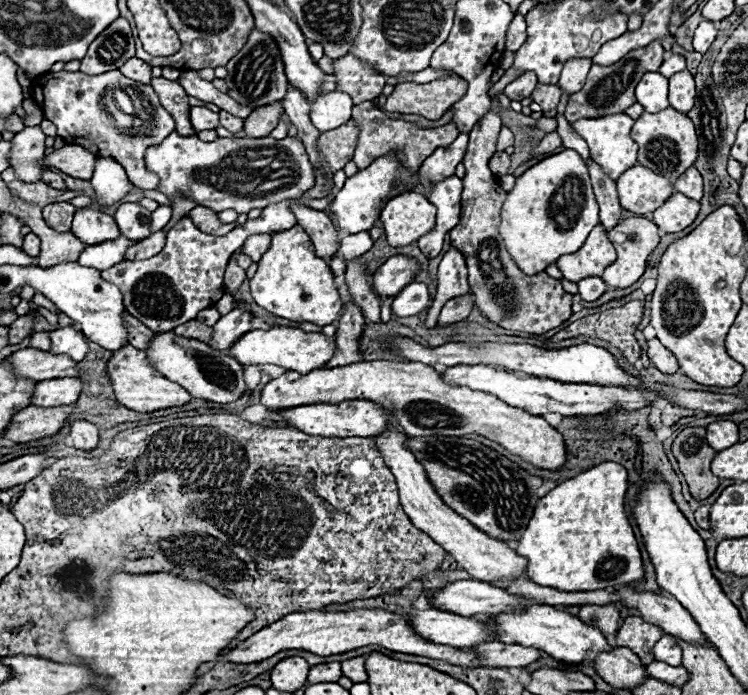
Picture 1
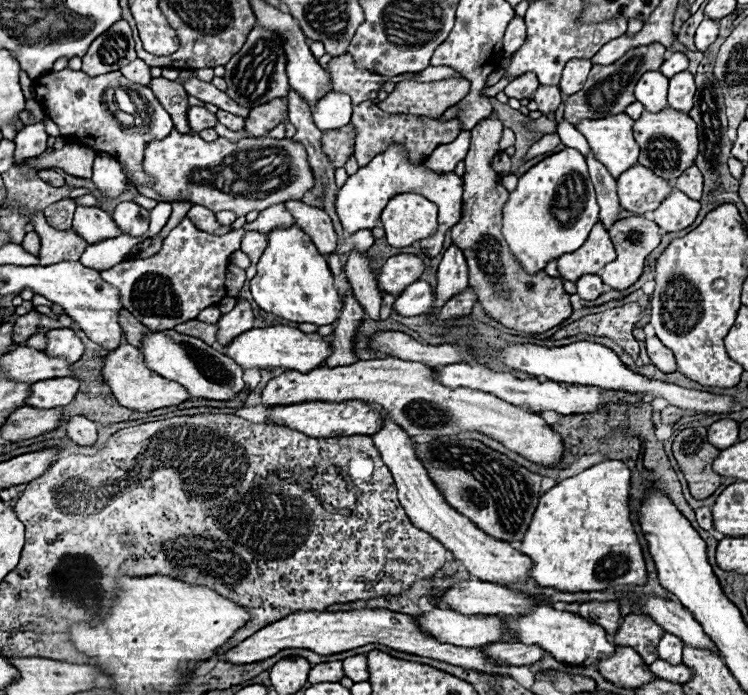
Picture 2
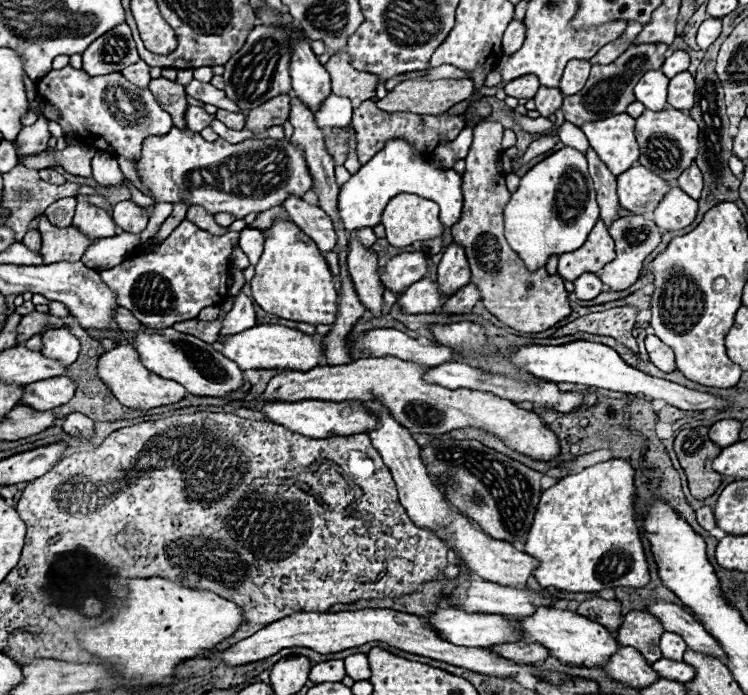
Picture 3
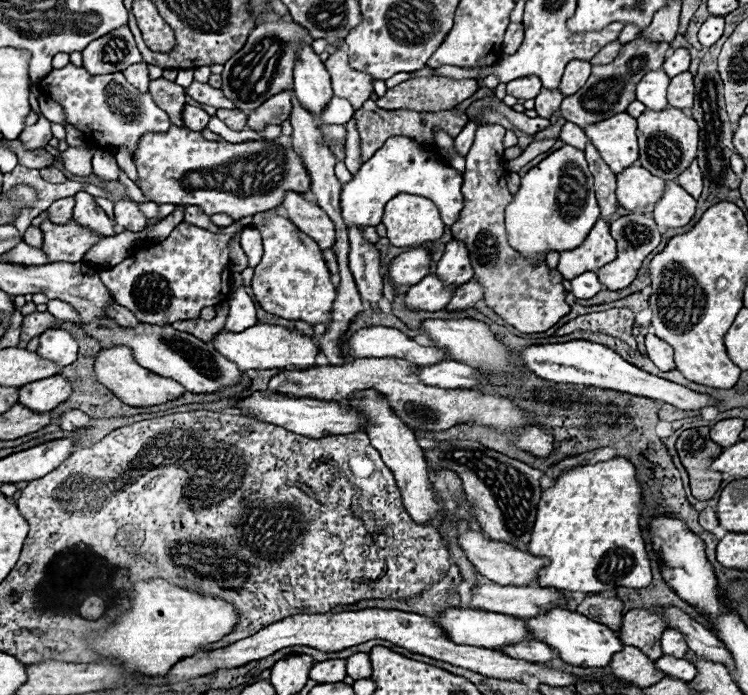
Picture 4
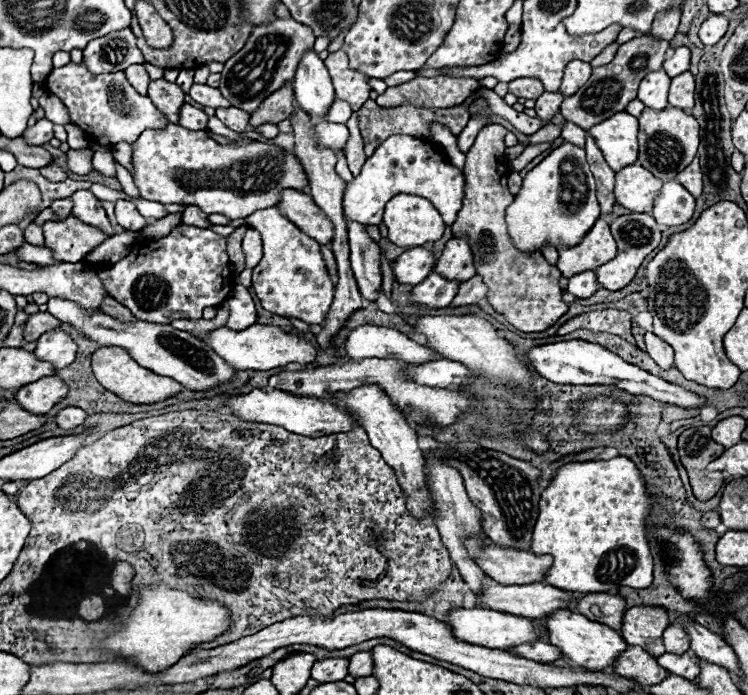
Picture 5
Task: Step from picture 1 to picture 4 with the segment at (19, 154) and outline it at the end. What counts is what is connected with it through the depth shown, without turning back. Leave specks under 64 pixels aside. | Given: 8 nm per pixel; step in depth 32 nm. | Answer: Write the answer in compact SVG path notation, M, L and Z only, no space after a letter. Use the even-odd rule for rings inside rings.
M38 118L36 124L26 126L22 130L22 134L18 136L18 140L24 144L26 150L42 150L42 148L46 148L50 138L52 138L52 132L50 132L50 122L46 118Z

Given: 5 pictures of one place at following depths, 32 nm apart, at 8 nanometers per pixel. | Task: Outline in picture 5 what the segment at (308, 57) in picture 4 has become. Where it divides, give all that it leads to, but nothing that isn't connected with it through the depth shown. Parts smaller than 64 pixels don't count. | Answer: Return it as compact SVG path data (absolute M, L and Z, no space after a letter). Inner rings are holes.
M306 50L302 54L294 74L294 94L300 108L312 118L324 116L328 102L334 98L330 74L314 50Z

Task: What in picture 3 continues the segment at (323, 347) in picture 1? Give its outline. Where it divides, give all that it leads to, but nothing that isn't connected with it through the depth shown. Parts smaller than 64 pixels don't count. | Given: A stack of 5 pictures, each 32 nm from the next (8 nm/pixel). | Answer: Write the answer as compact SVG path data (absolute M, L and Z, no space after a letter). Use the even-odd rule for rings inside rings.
M254 326L248 328L236 336L228 336L224 342L216 342L216 348L226 358L232 358L242 370L268 370L268 368L286 368L286 370L312 370L318 366L320 358L326 354L324 342L314 334L308 336L296 328L286 328L286 326Z

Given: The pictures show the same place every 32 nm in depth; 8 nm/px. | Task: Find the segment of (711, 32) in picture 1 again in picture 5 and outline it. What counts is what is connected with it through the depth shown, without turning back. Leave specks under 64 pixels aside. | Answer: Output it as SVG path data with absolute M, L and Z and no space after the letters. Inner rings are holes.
M712 14L708 20L702 22L698 36L700 36L700 40L702 40L704 46L712 46L712 44L716 44L716 42L724 36L726 28L728 28L728 20L726 20L726 16Z

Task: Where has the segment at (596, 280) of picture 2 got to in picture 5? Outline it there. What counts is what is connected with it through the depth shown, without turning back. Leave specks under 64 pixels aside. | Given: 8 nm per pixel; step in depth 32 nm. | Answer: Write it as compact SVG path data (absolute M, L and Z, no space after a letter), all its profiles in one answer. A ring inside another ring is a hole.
M592 270L580 272L568 280L568 292L576 298L590 298L600 290L600 284L596 282L596 274Z

